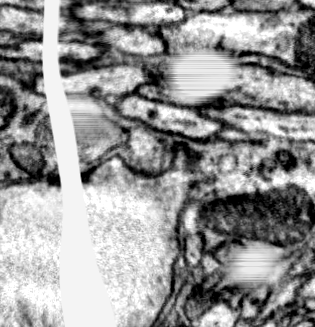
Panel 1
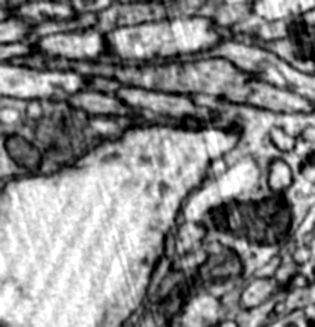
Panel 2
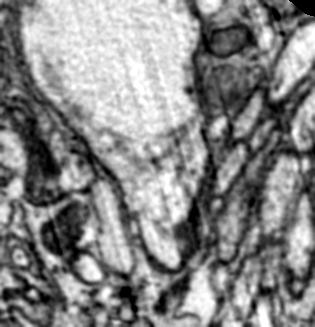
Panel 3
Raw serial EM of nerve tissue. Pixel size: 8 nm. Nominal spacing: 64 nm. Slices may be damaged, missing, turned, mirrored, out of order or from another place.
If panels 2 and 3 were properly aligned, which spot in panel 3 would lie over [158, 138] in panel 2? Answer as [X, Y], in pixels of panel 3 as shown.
[181, 174]

